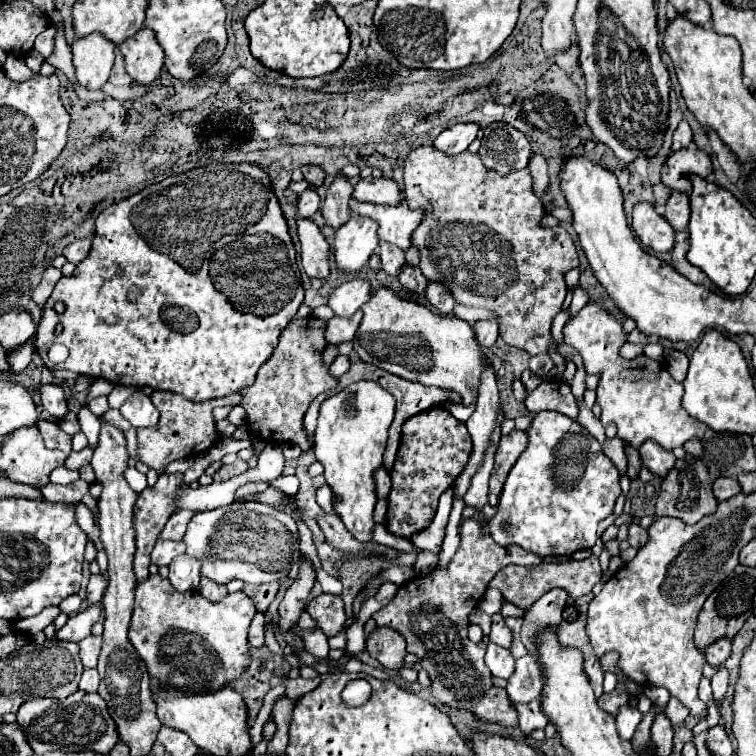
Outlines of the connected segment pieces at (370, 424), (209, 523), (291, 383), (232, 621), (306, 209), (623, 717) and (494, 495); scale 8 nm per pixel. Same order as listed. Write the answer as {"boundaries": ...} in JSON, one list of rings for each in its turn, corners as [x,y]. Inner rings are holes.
{"boundaries":[[[[357,381],[321,403],[313,453],[325,467],[323,475],[327,485],[331,485],[333,493],[341,499],[335,505],[335,513],[357,541],[371,541],[373,507],[377,501],[373,471],[383,463],[387,429],[393,421],[393,413],[393,395],[389,395],[389,391],[373,381]]],[[[257,501],[195,513],[183,535],[183,543],[185,553],[201,561],[201,575],[223,585],[231,579],[255,585],[281,581],[299,559],[299,533],[295,521],[283,511]],[[233,561],[247,561],[251,567],[233,567]]],[[[309,317],[309,319],[293,319],[279,337],[279,345],[275,347],[269,361],[257,373],[255,383],[241,391],[243,407],[247,411],[247,421],[253,431],[259,433],[261,439],[273,443],[295,443],[303,451],[311,447],[307,433],[303,429],[303,415],[311,401],[337,385],[337,379],[329,375],[323,365],[321,353],[325,349],[325,323]]],[[[149,575],[147,581],[137,583],[135,587],[135,607],[133,619],[129,625],[129,641],[137,649],[139,657],[143,657],[151,679],[165,683],[169,687],[177,687],[177,691],[185,693],[211,693],[221,687],[237,681],[247,667],[251,665],[251,651],[247,643],[247,629],[257,613],[255,603],[245,593],[227,593],[223,601],[211,603],[199,591],[177,591],[169,579],[161,575]]],[[[305,189],[299,195],[299,199],[295,203],[295,209],[297,209],[299,217],[311,217],[319,209],[319,195],[313,189]]],[[[625,705],[625,707],[621,707],[621,711],[617,713],[615,719],[620,737],[625,740],[631,740],[637,725],[639,725],[639,721],[643,719],[643,715],[639,713],[637,707]]],[[[511,431],[509,435],[503,435],[499,445],[497,445],[497,455],[495,455],[495,467],[489,479],[489,505],[497,505],[503,483],[507,479],[507,473],[519,459],[519,455],[527,447],[527,433],[525,431]]]]}

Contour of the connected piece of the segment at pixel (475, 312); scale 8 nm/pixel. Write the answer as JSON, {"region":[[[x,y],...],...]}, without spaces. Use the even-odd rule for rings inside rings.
{"region":[[[455,305],[455,315],[469,323],[473,323],[477,319],[495,319],[493,311],[489,311],[489,309],[471,309],[471,307],[463,307],[463,305]]]}

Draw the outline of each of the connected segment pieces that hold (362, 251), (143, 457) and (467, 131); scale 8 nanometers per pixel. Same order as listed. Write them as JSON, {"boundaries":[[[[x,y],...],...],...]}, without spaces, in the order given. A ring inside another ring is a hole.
{"boundaries":[[[[351,215],[351,219],[335,229],[333,235],[333,259],[339,271],[345,275],[357,273],[379,247],[377,223],[367,217]]],[[[153,391],[151,395],[153,405],[157,405],[157,411],[161,415],[159,423],[149,429],[137,429],[137,459],[151,469],[163,471],[167,463],[183,457],[195,457],[207,449],[211,449],[217,443],[217,431],[215,431],[215,419],[211,411],[219,405],[239,405],[241,395],[233,393],[229,397],[211,399],[205,403],[191,403],[183,395],[169,393],[169,391]]],[[[457,123],[449,129],[445,129],[437,139],[435,147],[447,155],[457,155],[469,147],[469,143],[477,137],[479,125],[477,123]]]]}

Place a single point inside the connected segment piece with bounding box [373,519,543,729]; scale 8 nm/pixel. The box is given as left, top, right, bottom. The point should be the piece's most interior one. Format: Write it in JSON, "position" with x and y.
{"position":[432,612]}

